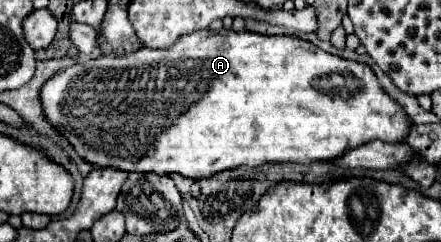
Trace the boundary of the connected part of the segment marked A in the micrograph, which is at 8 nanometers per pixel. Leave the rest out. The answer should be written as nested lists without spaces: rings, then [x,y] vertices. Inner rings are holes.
[[[227,28],[221,30],[201,30],[193,34],[179,36],[179,40],[171,48],[145,48],[141,46],[135,52],[115,56],[115,54],[105,54],[97,56],[87,62],[77,62],[69,68],[59,70],[53,74],[39,90],[39,102],[45,112],[47,122],[67,138],[67,142],[77,150],[77,154],[93,164],[95,168],[115,168],[115,170],[125,170],[125,172],[153,172],[153,174],[181,174],[187,178],[209,178],[213,174],[219,174],[223,170],[233,170],[239,166],[261,166],[267,162],[299,162],[299,164],[309,164],[309,162],[327,162],[333,158],[339,158],[345,154],[345,150],[353,150],[353,146],[361,146],[373,138],[385,140],[385,142],[401,142],[407,132],[409,132],[409,118],[401,114],[401,106],[397,106],[389,94],[385,94],[373,74],[373,70],[367,64],[357,64],[351,60],[343,60],[339,56],[331,56],[323,52],[321,48],[313,46],[307,40],[301,40],[297,36],[267,36],[267,34],[257,34],[257,32],[233,32]]]

